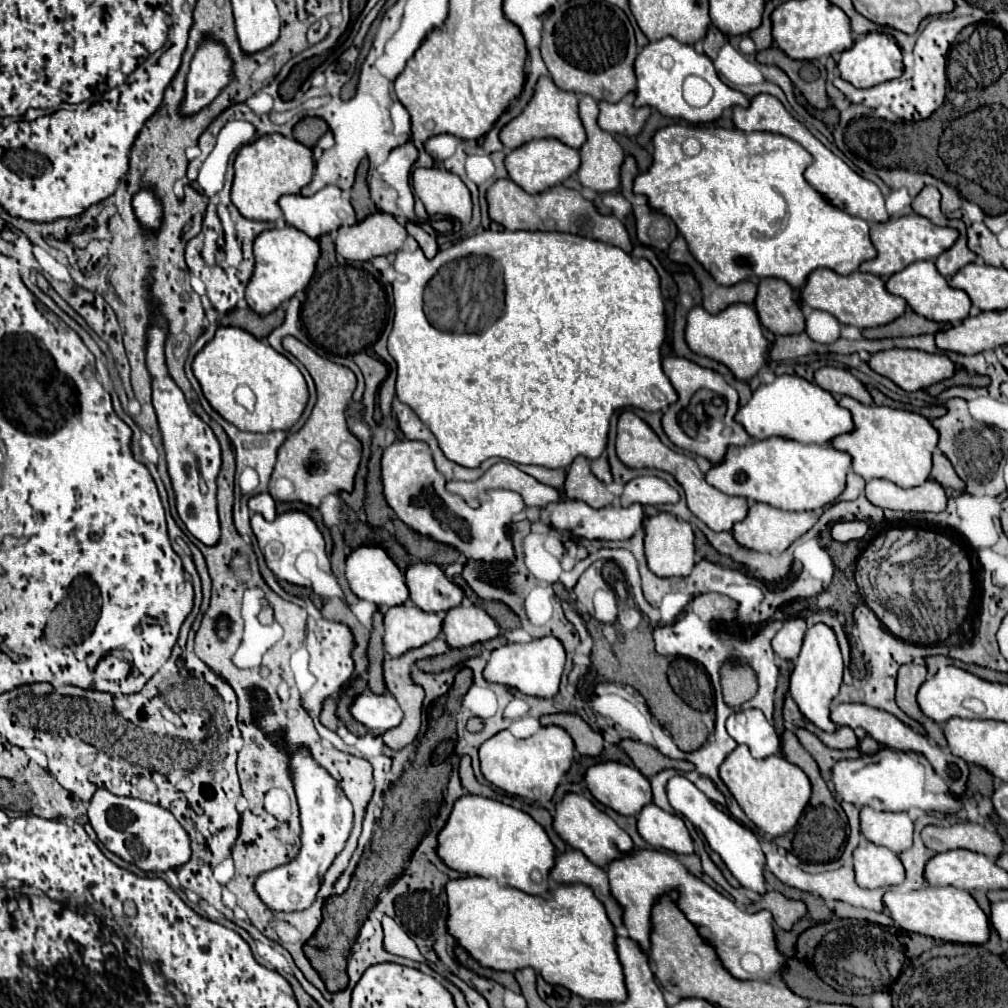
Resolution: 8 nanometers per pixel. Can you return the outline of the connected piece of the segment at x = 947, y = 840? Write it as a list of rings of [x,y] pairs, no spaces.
[[[959,823],[951,827],[927,825],[921,831],[921,839],[925,847],[931,849],[933,853],[951,851],[951,849],[969,849],[989,859],[999,857],[1003,847],[1001,837],[995,831],[985,829],[983,825],[977,823]]]

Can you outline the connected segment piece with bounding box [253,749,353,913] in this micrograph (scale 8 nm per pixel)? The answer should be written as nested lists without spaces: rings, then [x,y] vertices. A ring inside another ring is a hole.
[[[299,749],[291,755],[291,773],[293,773],[293,785],[295,785],[295,793],[299,801],[299,811],[301,811],[303,847],[291,863],[261,873],[253,885],[259,899],[271,911],[285,911],[285,913],[307,909],[313,903],[315,893],[319,891],[323,873],[329,869],[335,855],[343,849],[353,825],[353,807],[349,799],[343,795],[337,781],[325,769],[315,765],[307,749]],[[309,877],[313,879],[311,883],[317,885],[315,889],[309,887]]]

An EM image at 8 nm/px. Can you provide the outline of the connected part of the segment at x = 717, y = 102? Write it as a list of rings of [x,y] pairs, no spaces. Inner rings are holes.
[[[665,37],[661,41],[645,45],[643,51],[637,55],[633,67],[635,67],[635,77],[637,77],[635,107],[655,107],[661,115],[677,117],[677,119],[683,119],[683,121],[689,121],[689,123],[711,123],[711,121],[721,117],[723,109],[729,109],[729,107],[735,107],[735,105],[739,105],[739,107],[749,105],[749,99],[743,93],[727,87],[717,77],[717,71],[715,71],[711,59],[705,53],[697,53],[691,45],[679,43],[673,37]],[[687,75],[699,75],[715,89],[713,99],[701,109],[687,105],[683,95],[681,95],[681,83]]]

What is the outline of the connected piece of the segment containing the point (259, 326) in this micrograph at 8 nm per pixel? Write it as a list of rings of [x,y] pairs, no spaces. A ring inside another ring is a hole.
[[[279,307],[279,309],[275,309],[273,313],[269,313],[265,317],[259,317],[253,311],[249,311],[249,309],[239,309],[239,313],[229,313],[225,317],[227,325],[229,325],[229,321],[237,321],[237,315],[239,315],[239,323],[237,325],[241,329],[245,329],[247,333],[253,333],[257,339],[265,339],[275,327],[279,327],[283,323],[285,309]]]

